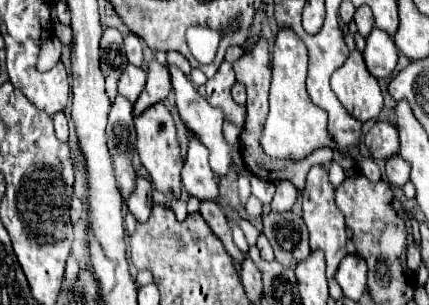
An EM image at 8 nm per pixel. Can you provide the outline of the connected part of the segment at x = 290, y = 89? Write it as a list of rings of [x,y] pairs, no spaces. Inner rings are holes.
[[[289,28],[279,30],[279,34],[275,38],[271,66],[273,66],[273,80],[271,80],[271,92],[269,92],[269,112],[263,122],[263,132],[259,138],[265,154],[269,154],[271,158],[301,160],[317,148],[331,148],[333,160],[341,165],[347,177],[353,176],[357,172],[353,160],[346,157],[337,148],[337,144],[333,142],[329,128],[327,128],[325,110],[315,106],[305,90],[307,48],[293,30],[289,30]]]

